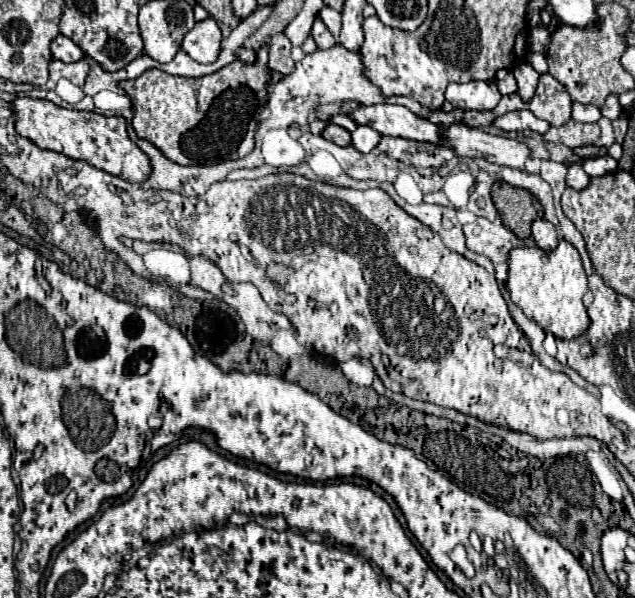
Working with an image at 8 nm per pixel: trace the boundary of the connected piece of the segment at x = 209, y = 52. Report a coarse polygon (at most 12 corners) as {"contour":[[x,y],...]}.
{"contour":[[213,18],[197,22],[181,46],[195,62],[211,64],[221,52]]}

